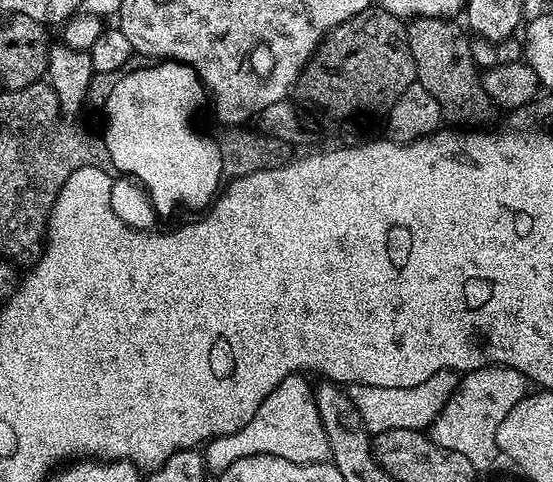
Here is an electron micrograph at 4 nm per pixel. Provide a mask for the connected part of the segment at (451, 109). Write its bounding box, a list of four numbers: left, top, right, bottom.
[406,17,497,125]

